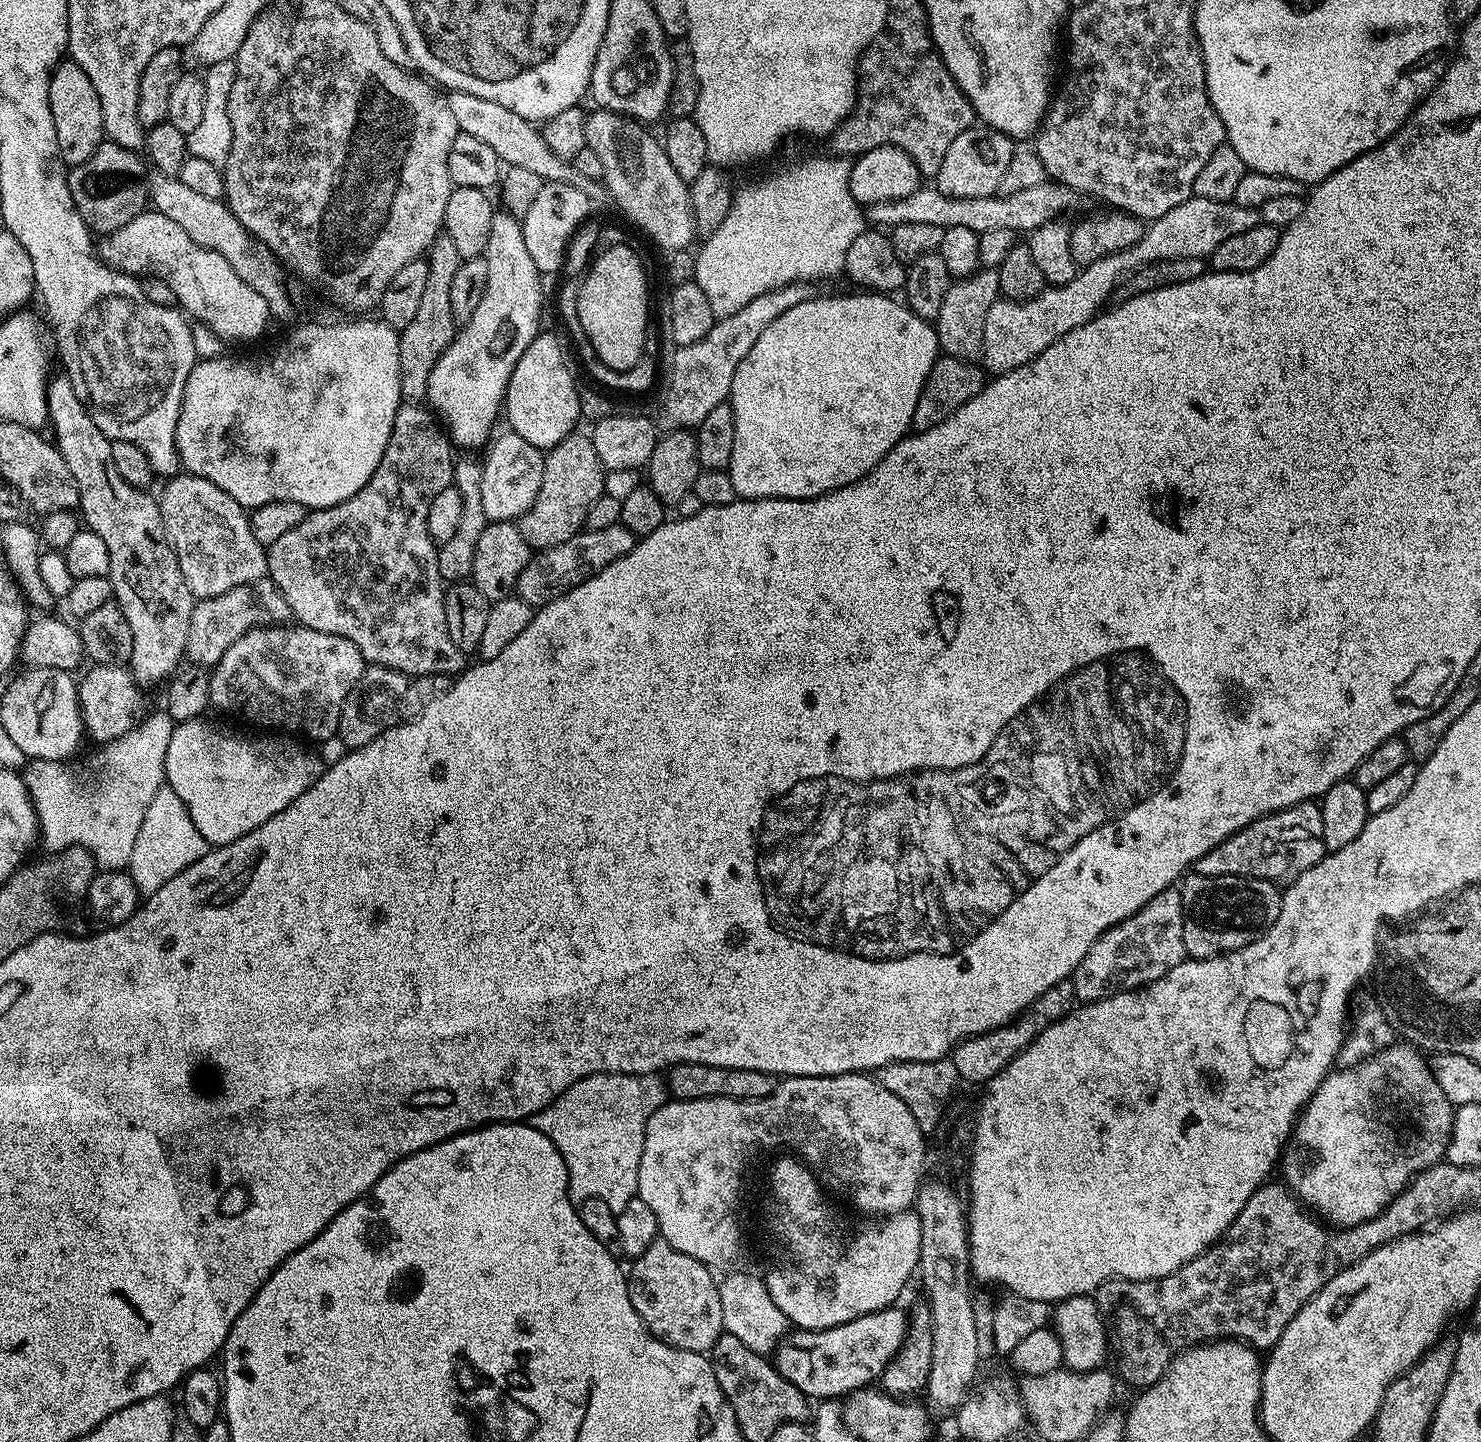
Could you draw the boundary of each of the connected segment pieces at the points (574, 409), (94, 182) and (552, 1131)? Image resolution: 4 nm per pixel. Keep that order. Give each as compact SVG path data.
M541 331L539 336L526 346L514 374L510 374L508 389L504 395L503 415L508 415L507 427L526 438L530 446L550 450L577 431L576 423L581 423L580 388L564 361L564 348L554 333Z
M111 142L100 144L85 164L75 165L68 172L68 185L70 198L74 198L74 206L78 214L82 214L88 231L101 237L122 230L126 222L133 220L150 204L145 157L139 151Z
M595 1072L593 1076L584 1076L578 1082L574 1082L574 1086L570 1086L553 1104L546 1106L541 1112L531 1117L530 1123L533 1128L537 1128L542 1134L546 1134L546 1138L550 1138L550 1142L554 1142L554 1146L558 1146L558 1150L566 1162L568 1195L572 1197L573 1201L579 1202L586 1198L602 1198L602 1202L606 1202L606 1206L610 1206L610 1210L617 1213L622 1210L622 1206L626 1206L626 1202L630 1202L636 1196L638 1162L642 1158L646 1126L650 1122L650 1114L654 1114L654 1110L658 1110L664 1103L666 1103L666 1084L659 1075L627 1076L621 1072Z

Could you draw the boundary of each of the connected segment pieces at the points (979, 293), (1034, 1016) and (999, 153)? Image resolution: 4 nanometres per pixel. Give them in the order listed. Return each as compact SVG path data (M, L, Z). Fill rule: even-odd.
M994 268L977 270L971 276L953 282L950 290L946 290L942 310L938 310L934 321L941 353L959 360L979 361L984 354L986 314L990 314L990 306L994 306L994 302L998 299L1001 299L1000 283Z
M1071 979L1050 986L1050 990L1046 990L1046 994L1037 998L1012 1023L995 1028L993 1032L987 1032L981 1036L972 1036L969 1040L963 1040L962 1043L956 1045L950 1053L950 1058L954 1062L954 1070L958 1070L960 1079L965 1085L967 1083L977 1084L977 1086L987 1084L999 1072L1006 1070L1006 1066L1010 1062L1014 1062L1014 1058L1018 1058L1018 1054L1022 1054L1022 1050L1030 1047L1042 1034L1042 1030L1046 1030L1054 1021L1068 1015L1076 1003L1076 991Z
M987 126L967 128L958 134L958 138L954 138L950 150L946 150L946 158L934 178L934 186L950 198L986 198L997 195L1002 174L1006 174L1006 166L1010 166L1013 151L1012 137Z

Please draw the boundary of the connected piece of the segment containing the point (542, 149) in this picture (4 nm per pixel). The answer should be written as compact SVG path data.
M451 91L448 96L450 110L460 131L479 138L486 146L490 146L500 160L509 167L520 167L537 174L541 180L552 183L562 181L563 184L578 186L580 175L574 170L571 161L558 158L544 140L541 131L529 120L521 118L512 110L501 106L498 102L487 101L478 95L466 94L464 91Z

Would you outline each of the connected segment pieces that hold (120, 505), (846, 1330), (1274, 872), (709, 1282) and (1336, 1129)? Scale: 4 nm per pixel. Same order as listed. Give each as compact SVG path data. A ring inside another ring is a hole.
M53 375L49 379L46 394L48 420L50 428L52 424L53 432L51 435L78 486L80 495L78 512L83 523L94 534L98 534L98 538L106 542L106 550L110 550L110 570L107 578L112 584L112 594L116 604L126 614L126 622L130 622L130 634L134 634L132 656L126 662L127 667L131 671L133 680L137 682L160 680L163 676L171 677L181 667L186 656L184 647L190 630L190 614L194 598L190 594L190 586L186 586L186 578L182 578L182 566L178 566L178 558L168 542L160 505L155 495L149 494L143 488L130 486L130 482L125 482L122 474L118 474L112 457L112 441L106 434L102 434L102 430L98 430L82 398L74 394L74 386L68 375L59 375Z
M893 1306L891 1308L883 1308L877 1312L866 1314L862 1318L854 1318L854 1322L846 1322L842 1326L834 1326L826 1330L792 1330L780 1341L778 1347L774 1352L774 1363L776 1369L780 1371L790 1382L794 1382L794 1386L798 1386L798 1390L802 1390L804 1395L811 1398L813 1401L819 1402L821 1400L836 1400L837 1398L847 1397L853 1392L857 1392L859 1388L869 1387L873 1382L879 1381L880 1375L886 1370L886 1366L892 1363L893 1358L898 1354L898 1350L904 1344L904 1336L908 1333L908 1318L909 1313L903 1312L900 1306Z
M1305 802L1280 812L1271 812L1268 816L1259 816L1250 826L1214 846L1214 850L1210 850L1195 864L1194 872L1198 876L1253 876L1277 886L1287 886L1293 884L1306 870L1310 870L1310 866L1318 863L1325 854L1319 803Z
M657 1238L641 1256L631 1261L632 1272L627 1273L628 1297L644 1322L644 1327L671 1348L681 1348L701 1354L711 1353L714 1342L723 1334L719 1283L707 1264L674 1250Z
M1393 1042L1389 1048L1383 1048L1353 1068L1336 1068L1329 1072L1316 1093L1309 1097L1294 1125L1294 1143L1282 1156L1282 1180L1321 1221L1338 1228L1366 1222L1377 1216L1412 1181L1413 1176L1445 1159L1454 1106L1446 1094L1442 1094L1429 1061L1423 1058L1415 1047L1404 1042ZM1380 1104L1396 1108L1402 1119L1413 1124L1408 1136L1401 1140L1396 1136L1389 1140L1384 1136L1372 1136L1372 1132L1380 1128Z

